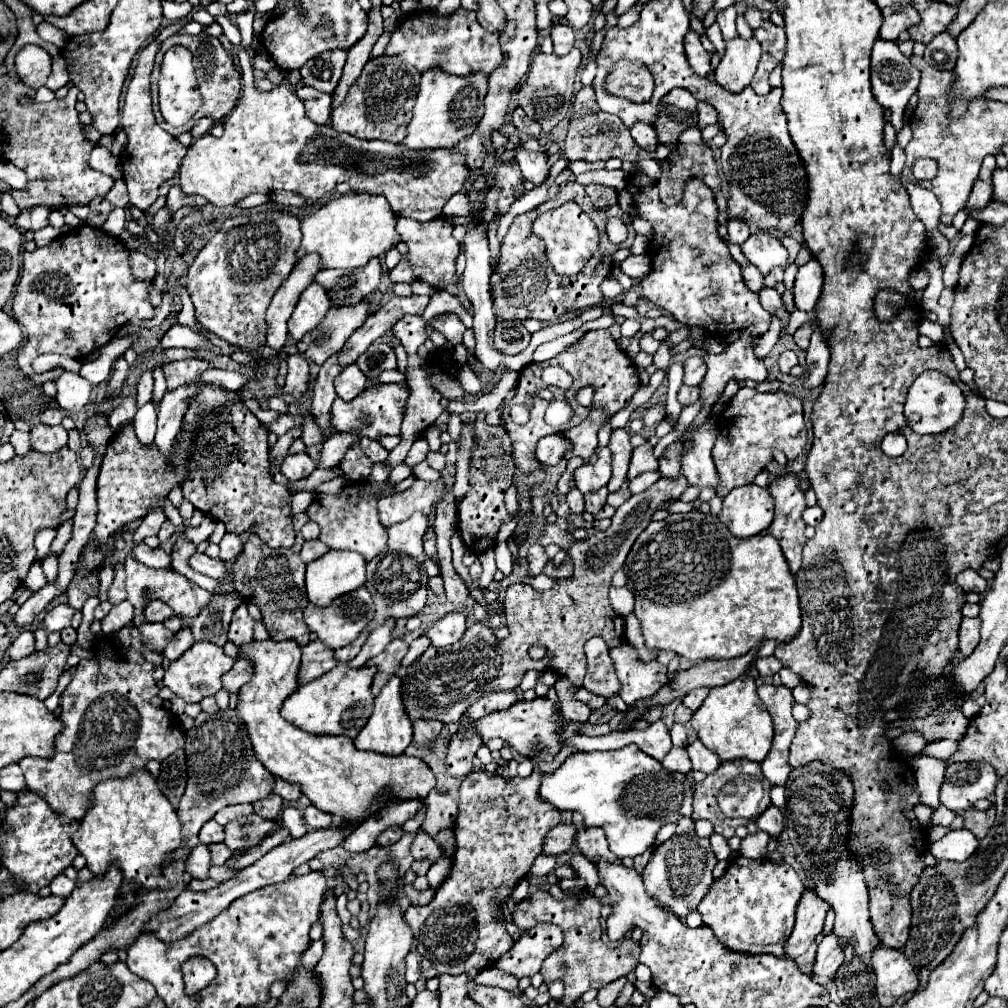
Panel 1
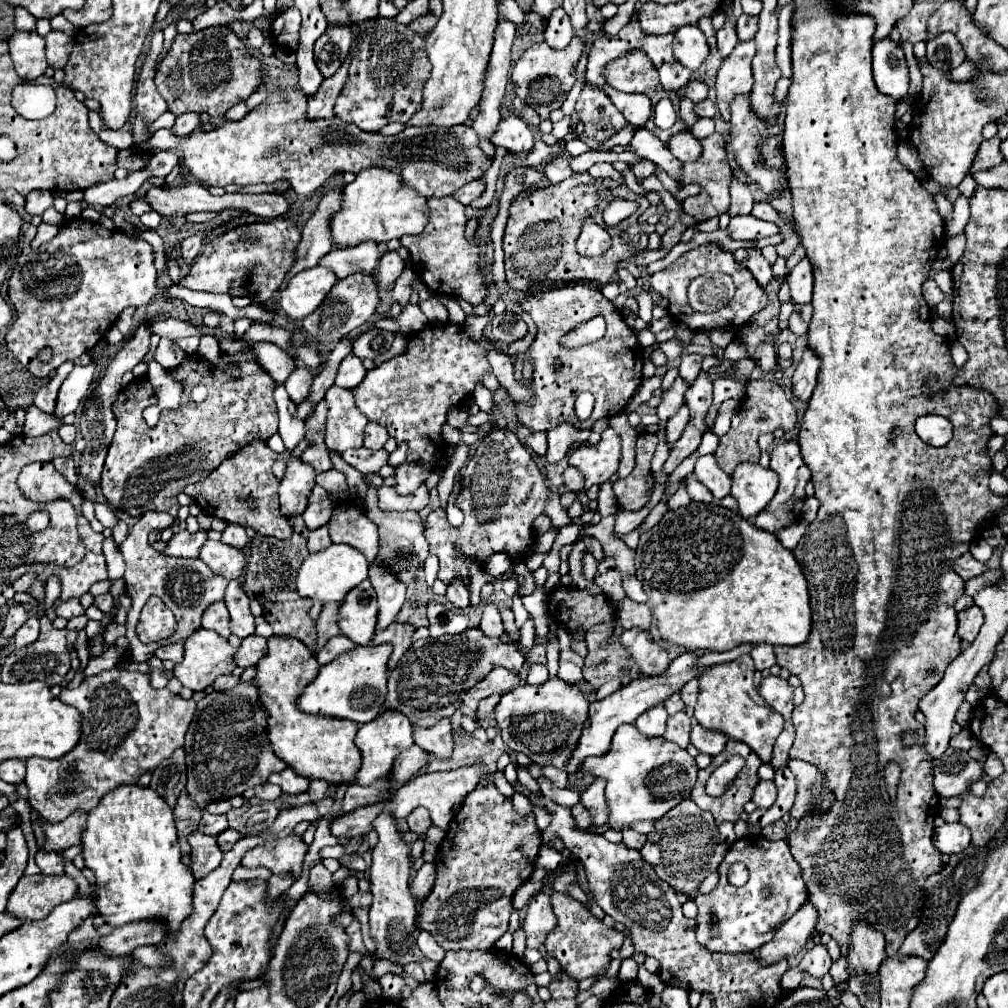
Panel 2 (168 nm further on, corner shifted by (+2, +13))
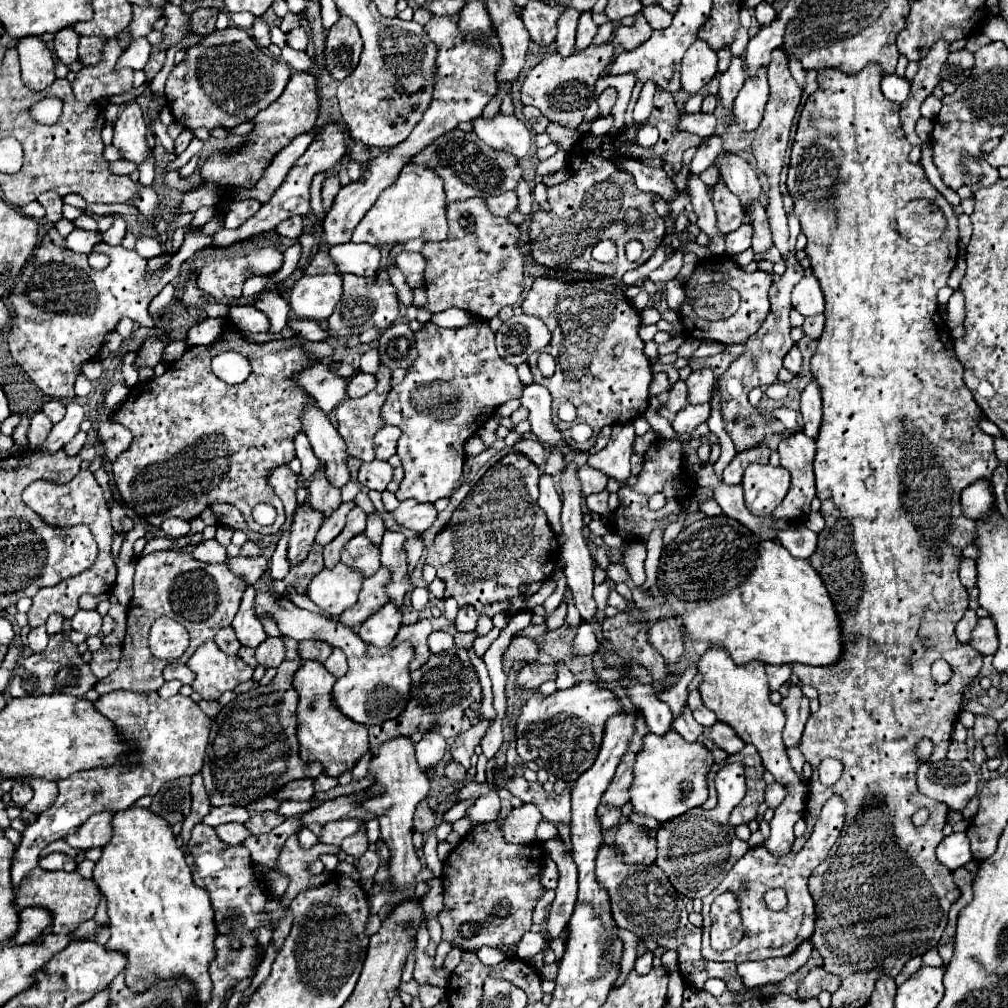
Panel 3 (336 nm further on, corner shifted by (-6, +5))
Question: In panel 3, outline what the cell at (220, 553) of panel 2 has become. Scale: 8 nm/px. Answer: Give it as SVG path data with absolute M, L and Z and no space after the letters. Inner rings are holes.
M262 555L260 557L234 557L234 559L226 559L226 563L236 575L246 577L248 585L254 585L268 569L268 559Z

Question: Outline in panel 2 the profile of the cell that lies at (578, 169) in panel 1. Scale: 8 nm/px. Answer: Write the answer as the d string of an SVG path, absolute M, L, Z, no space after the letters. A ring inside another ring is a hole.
M640 127L634 131L634 137L630 141L630 145L615 146L610 151L620 153L630 149L634 153L638 153L640 157L652 161L654 165L662 167L672 179L678 181L678 175L680 175L680 167L682 163L678 159L674 159L674 155L670 155L670 151L666 149L666 145L646 127Z

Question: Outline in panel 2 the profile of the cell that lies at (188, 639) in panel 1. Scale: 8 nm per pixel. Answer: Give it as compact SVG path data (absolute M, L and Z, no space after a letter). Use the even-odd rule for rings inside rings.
M176 641L176 643L172 643L172 645L160 647L154 655L160 657L162 661L164 661L164 659L170 659L172 663L180 663L180 661L182 661L182 653L184 653L184 641Z

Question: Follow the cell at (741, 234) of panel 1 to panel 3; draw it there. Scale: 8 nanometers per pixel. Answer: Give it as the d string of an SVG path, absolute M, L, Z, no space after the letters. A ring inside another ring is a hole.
M722 149L718 153L718 159L714 161L714 165L722 173L722 179L728 185L728 189L734 195L738 195L738 199L742 201L742 205L748 205L754 199L758 199L758 195L760 195L762 189L760 189L756 171L742 157L738 157L738 155Z

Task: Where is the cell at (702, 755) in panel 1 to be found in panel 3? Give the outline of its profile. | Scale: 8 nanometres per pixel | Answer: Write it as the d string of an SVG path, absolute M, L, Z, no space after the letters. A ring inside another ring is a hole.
M718 721L710 729L710 739L714 741L716 747L724 749L726 753L738 753L744 747L744 741L736 735L736 731L732 727L728 727L726 723L722 723L722 721Z

